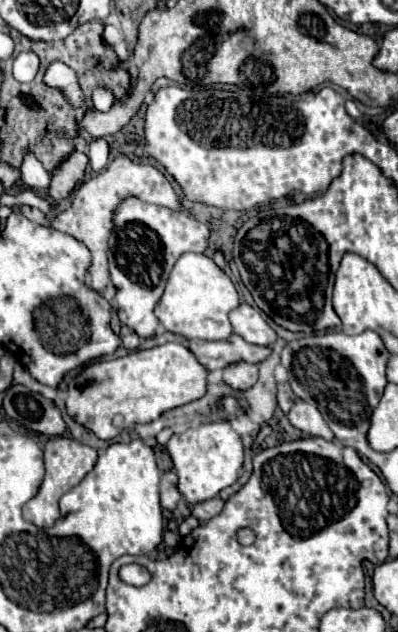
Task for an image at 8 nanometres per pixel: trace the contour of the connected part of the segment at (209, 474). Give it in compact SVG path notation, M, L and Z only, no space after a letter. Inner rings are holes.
M227 421L201 423L197 427L189 427L185 433L173 435L167 443L167 451L173 459L175 473L179 475L179 491L185 495L189 509L195 503L213 499L221 489L233 485L243 467L243 443L241 437L233 431Z

